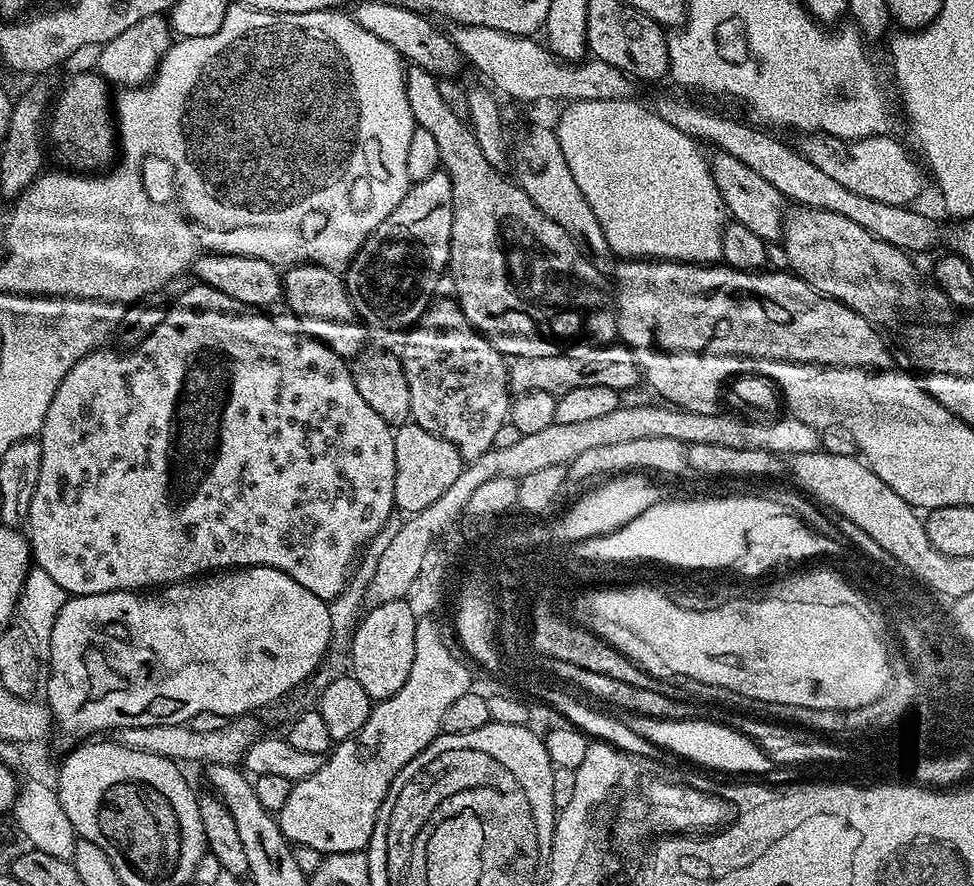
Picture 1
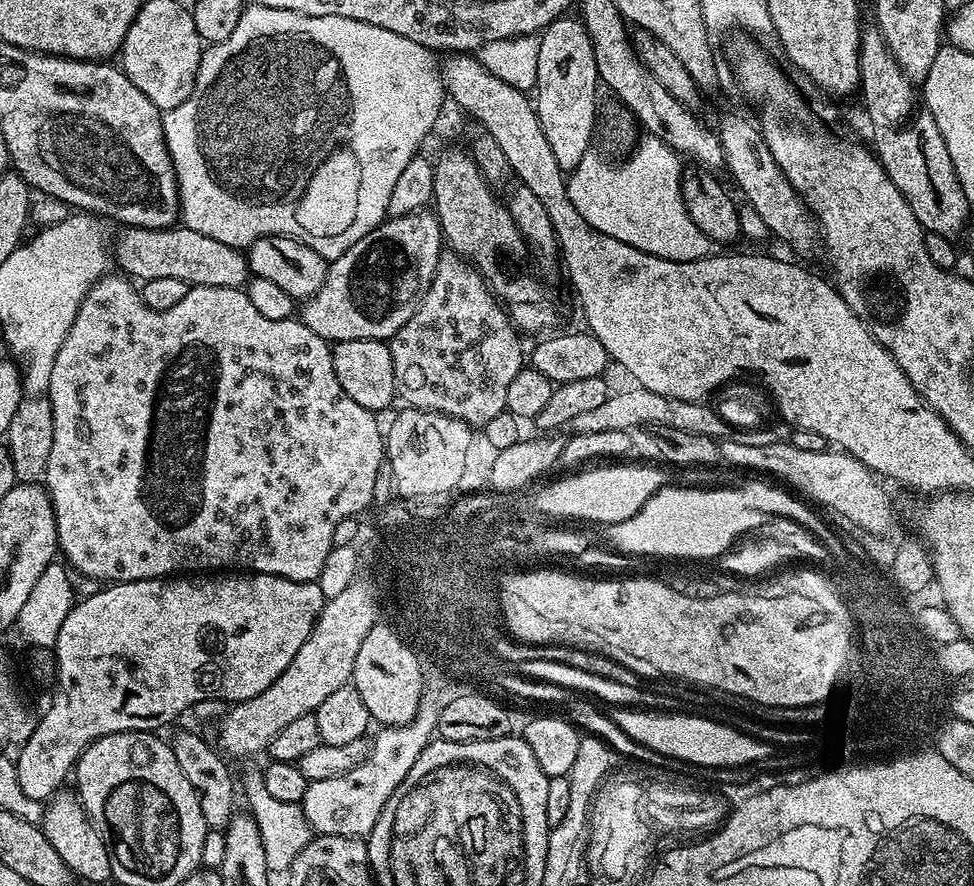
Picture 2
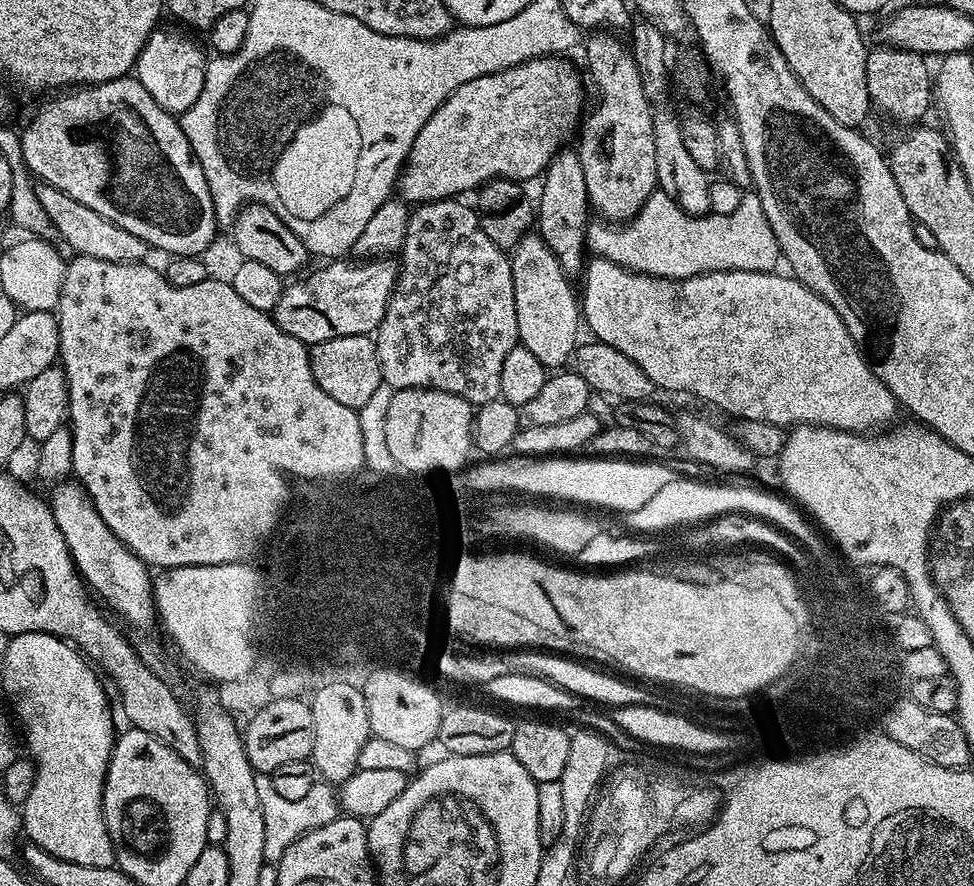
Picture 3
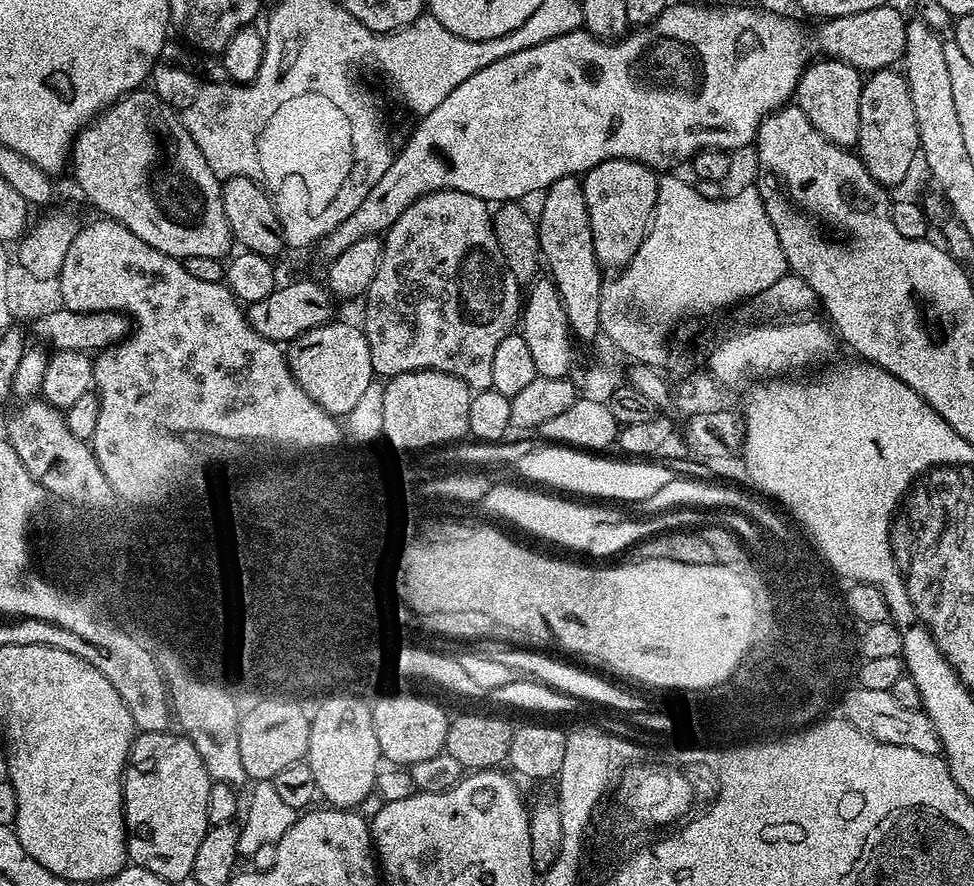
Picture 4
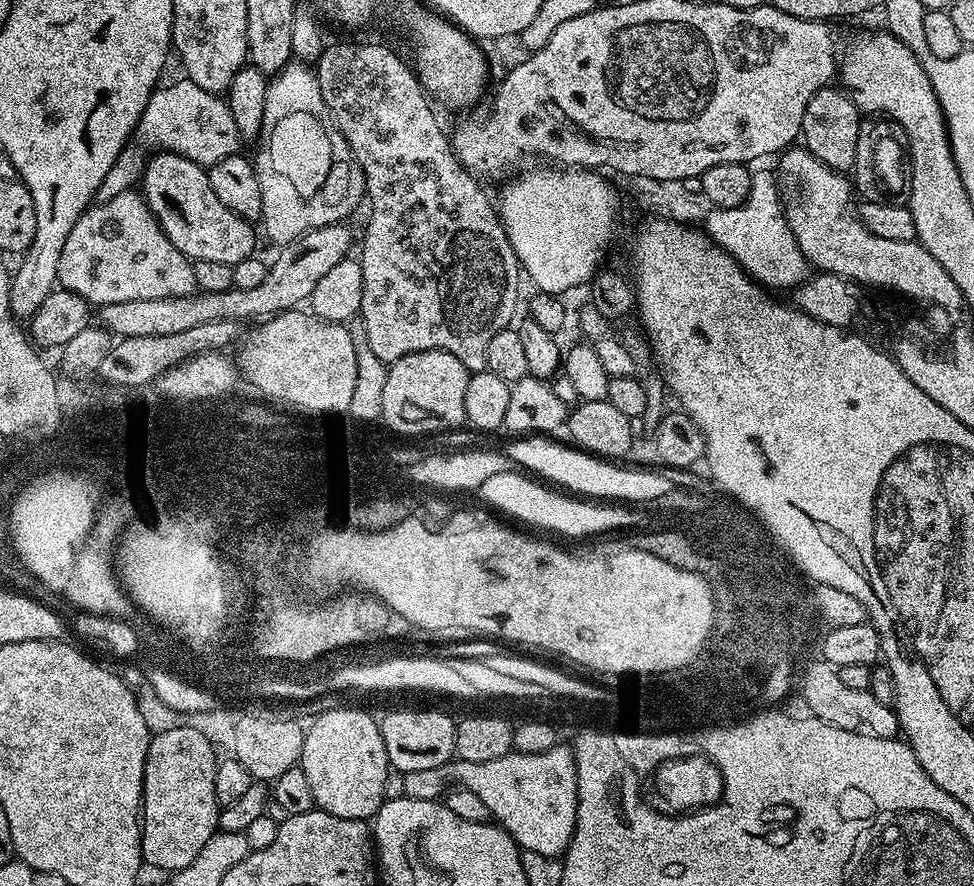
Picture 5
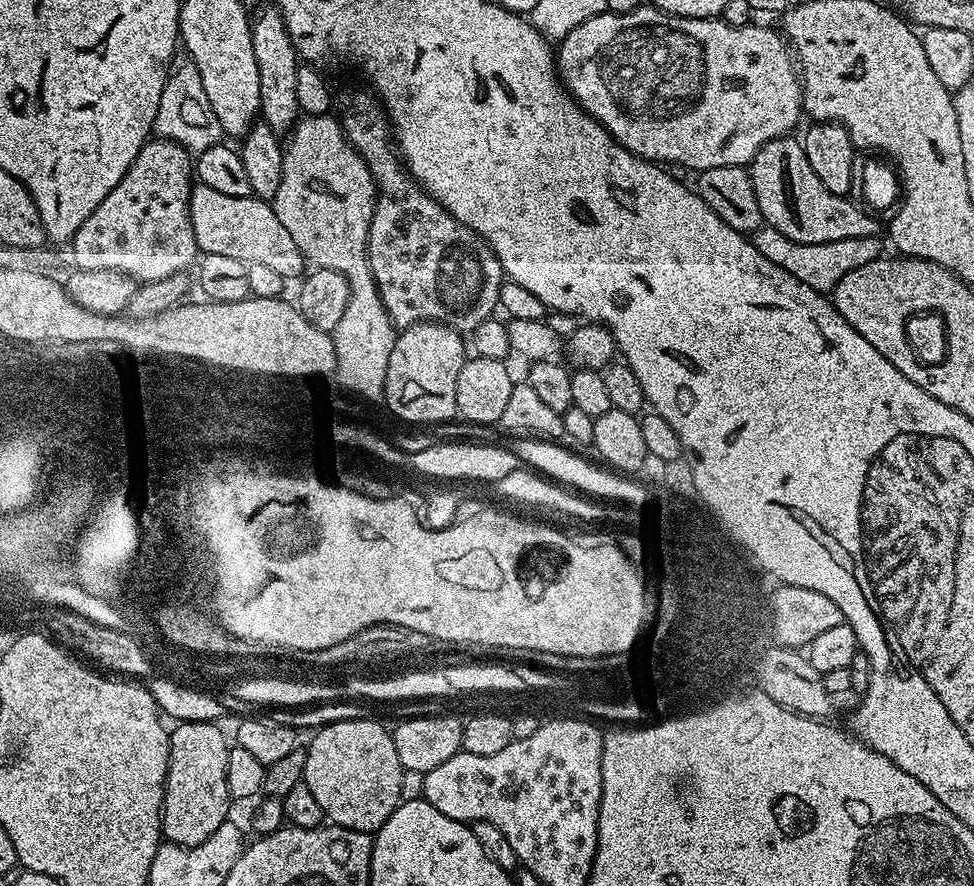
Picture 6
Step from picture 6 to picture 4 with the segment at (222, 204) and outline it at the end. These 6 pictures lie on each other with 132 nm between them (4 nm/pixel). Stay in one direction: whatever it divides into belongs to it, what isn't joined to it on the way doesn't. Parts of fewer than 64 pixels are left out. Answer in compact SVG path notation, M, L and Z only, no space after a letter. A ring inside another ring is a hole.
M144 91L129 92L128 95L123 96L122 99L104 109L91 124L88 124L76 135L76 139L72 141L72 151L70 153L70 172L72 168L72 176L76 179L76 184L80 187L81 194L100 211L97 213L103 214L109 220L118 221L122 226L126 226L135 236L142 238L142 242L154 246L154 250L162 250L167 256L175 256L177 258L189 256L190 258L214 258L215 260L220 260L227 257L229 255L228 247L233 247L234 241L232 239L232 231L228 228L228 223L226 222L226 214L220 205L222 202L222 194L220 193L221 181L208 169L206 158L202 158L202 150L198 150L194 138L190 138L190 134L184 129L183 119L171 107L164 104L154 91Z

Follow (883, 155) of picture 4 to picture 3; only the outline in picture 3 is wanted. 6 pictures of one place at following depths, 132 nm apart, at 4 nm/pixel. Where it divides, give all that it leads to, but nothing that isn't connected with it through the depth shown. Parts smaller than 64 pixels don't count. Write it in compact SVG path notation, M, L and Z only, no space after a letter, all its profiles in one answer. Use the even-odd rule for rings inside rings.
M887 46L873 47L866 58L866 90L872 99L872 108L900 124L908 124L904 126L919 125L928 107L934 104L934 76L930 68L928 72L927 62L919 52Z

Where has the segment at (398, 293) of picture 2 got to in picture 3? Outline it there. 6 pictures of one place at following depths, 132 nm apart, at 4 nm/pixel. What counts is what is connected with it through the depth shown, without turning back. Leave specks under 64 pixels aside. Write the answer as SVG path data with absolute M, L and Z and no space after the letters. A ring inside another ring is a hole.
M336 258L325 268L309 274L305 280L293 279L285 287L271 317L290 338L298 338L309 346L343 336L366 336L375 333L386 314L393 286L399 275L397 263L390 258L371 262L351 262Z

